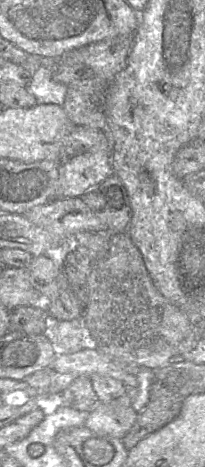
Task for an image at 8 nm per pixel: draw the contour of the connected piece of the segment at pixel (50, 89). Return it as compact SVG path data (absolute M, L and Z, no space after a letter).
M48 65L39 66L26 88L34 95L38 104L57 104L62 106L67 87L52 77L54 68Z

